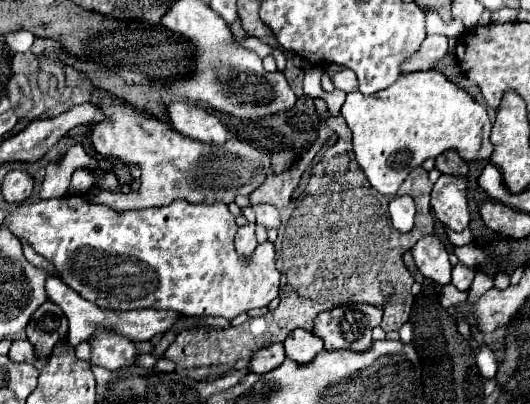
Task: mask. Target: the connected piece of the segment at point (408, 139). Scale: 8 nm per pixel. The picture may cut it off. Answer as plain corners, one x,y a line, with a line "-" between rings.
436,69
402,75
378,95
348,93
342,117
352,131
358,165
382,195
394,195
414,167
448,149
458,151
464,161
492,155
492,123
486,109

